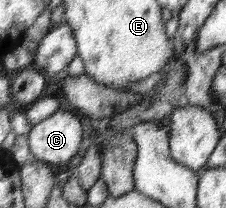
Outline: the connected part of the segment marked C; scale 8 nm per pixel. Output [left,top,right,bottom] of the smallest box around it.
[29,106,83,163]

